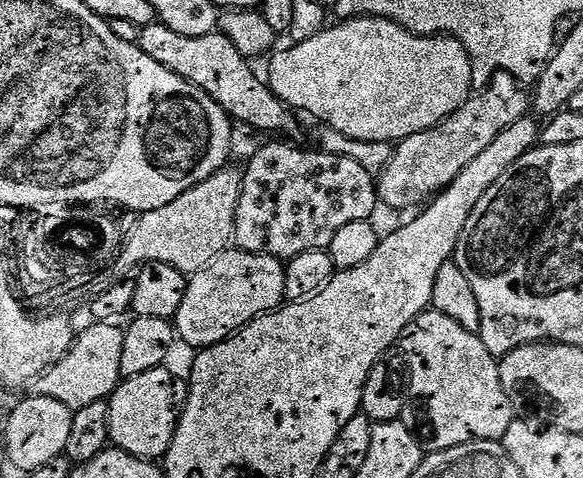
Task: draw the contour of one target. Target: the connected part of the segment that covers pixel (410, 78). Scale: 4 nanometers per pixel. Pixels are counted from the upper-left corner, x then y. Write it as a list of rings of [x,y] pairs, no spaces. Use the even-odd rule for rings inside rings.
[[[349,17],[341,20],[340,25],[329,24],[318,35],[312,39],[296,44],[289,44],[289,49],[284,49],[281,53],[271,54],[272,62],[268,65],[266,80],[272,92],[284,102],[285,105],[301,114],[313,113],[327,128],[341,132],[342,135],[352,140],[362,141],[387,141],[389,143],[399,143],[406,140],[410,135],[418,135],[422,131],[432,129],[435,125],[440,125],[447,117],[454,115],[473,96],[472,87],[472,60],[466,51],[466,47],[457,37],[447,35],[437,35],[435,37],[425,37],[419,33],[411,33],[406,27],[394,23],[389,17]]]

